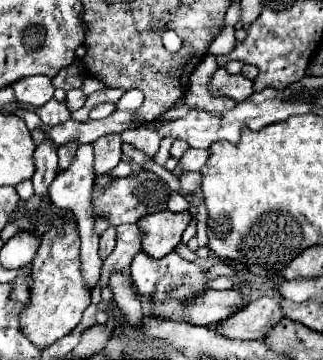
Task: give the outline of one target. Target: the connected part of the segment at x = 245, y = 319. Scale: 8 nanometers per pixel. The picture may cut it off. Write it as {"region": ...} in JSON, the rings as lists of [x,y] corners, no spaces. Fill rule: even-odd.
{"region":[[[259,297],[237,315],[231,315],[231,319],[221,321],[217,329],[231,339],[263,339],[281,319],[285,319],[285,313],[279,301],[275,297]]]}

